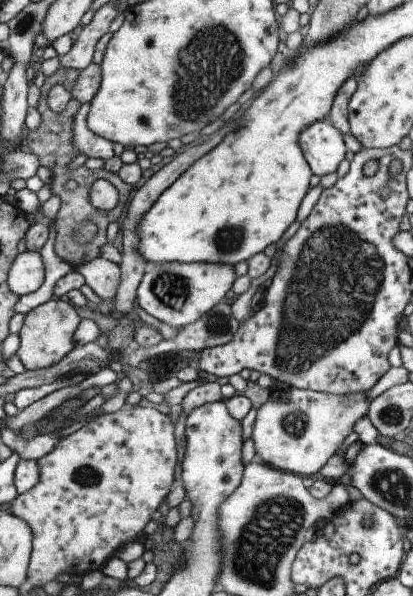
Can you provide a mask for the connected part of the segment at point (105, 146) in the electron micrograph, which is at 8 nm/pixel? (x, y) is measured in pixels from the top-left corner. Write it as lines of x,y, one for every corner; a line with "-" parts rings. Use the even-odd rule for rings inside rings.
89,103
80,104
72,121
72,147
85,157
95,157
105,161
113,156
111,142
87,129
86,117
89,111

